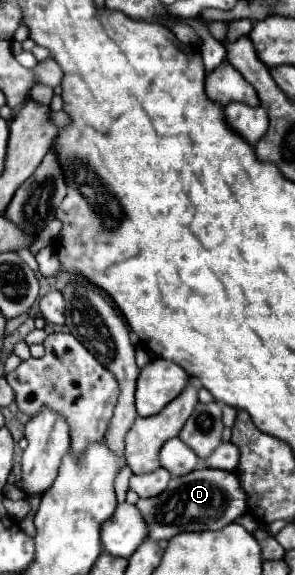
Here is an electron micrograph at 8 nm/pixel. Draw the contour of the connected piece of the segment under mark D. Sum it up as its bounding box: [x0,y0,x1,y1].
[136,466,248,540]

